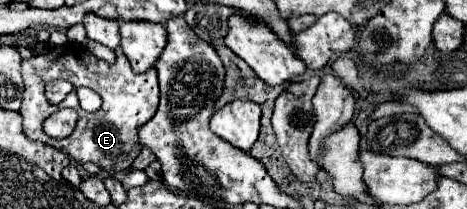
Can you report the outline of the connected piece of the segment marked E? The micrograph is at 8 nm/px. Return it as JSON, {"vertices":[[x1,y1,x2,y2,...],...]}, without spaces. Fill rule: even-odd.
{"vertices":[[66,43,66,45,52,49,50,53,34,55,34,57,22,61,24,99,22,99,22,109,20,109,26,137,38,139,38,141,66,153,68,157,72,157,78,163,92,161,94,165,102,167,110,175,128,171,132,167,134,159,142,151,142,145,138,141,138,129,146,121,150,121,158,109,158,77,156,77,156,71,150,69,150,73,138,75,130,69,130,63,126,61,126,55,122,53,120,47,114,49,114,53,116,53,116,63,106,63,106,61,94,57,84,45],[52,79,66,79,66,81,72,81,72,85,74,85,72,93,58,107,48,105,48,101,44,97,44,85],[78,87,94,89,104,101,102,109,96,113,82,111,78,97,76,97],[62,107,76,109,80,117,78,117,78,125,76,125,74,133,70,137,58,141,58,139,50,139,42,131,42,123,46,117,50,117,54,111,58,111]]}

